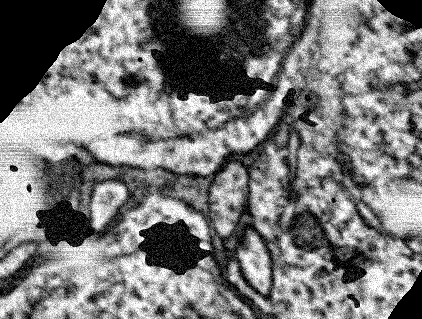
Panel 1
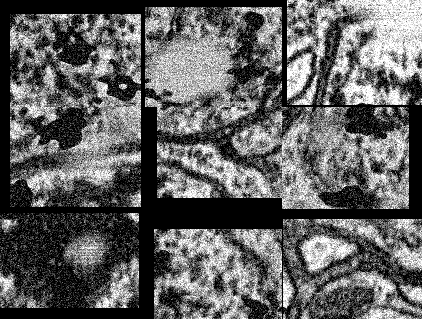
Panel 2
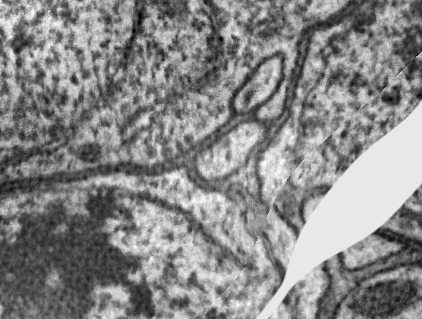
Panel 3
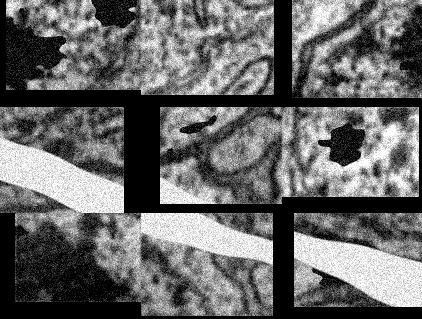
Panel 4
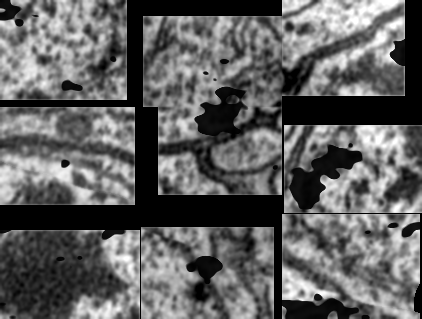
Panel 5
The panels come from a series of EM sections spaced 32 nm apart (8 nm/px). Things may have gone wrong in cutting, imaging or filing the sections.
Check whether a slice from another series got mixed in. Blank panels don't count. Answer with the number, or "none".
none

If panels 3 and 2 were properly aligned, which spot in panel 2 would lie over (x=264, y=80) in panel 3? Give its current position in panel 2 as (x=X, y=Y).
(x=297, y=74)

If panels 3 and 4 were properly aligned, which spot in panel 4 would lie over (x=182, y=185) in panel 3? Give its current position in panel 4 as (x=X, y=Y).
(x=186, y=178)

